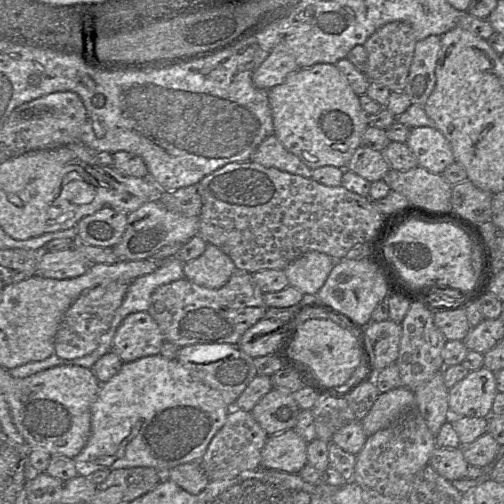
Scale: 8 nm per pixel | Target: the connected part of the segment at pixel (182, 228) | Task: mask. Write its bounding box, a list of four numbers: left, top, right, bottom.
[112,200,199,261]

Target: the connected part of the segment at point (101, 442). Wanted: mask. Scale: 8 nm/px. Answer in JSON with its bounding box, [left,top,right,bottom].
[73,354,231,477]

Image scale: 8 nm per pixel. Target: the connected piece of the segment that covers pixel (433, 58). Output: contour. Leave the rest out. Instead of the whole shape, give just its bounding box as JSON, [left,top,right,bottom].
[404,35,441,106]

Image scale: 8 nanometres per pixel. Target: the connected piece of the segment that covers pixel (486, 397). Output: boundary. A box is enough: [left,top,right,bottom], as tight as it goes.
[448,367,496,418]

